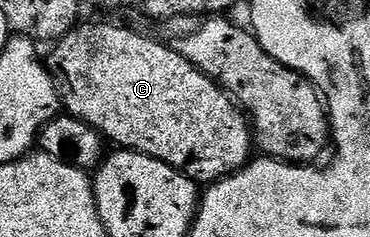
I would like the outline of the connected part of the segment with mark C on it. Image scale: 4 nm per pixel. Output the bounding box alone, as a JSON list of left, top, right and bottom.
[48,26,252,184]

